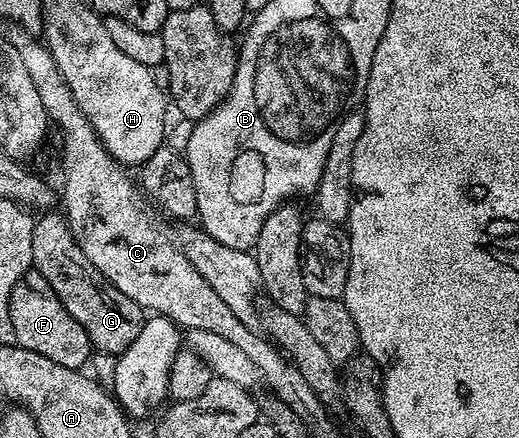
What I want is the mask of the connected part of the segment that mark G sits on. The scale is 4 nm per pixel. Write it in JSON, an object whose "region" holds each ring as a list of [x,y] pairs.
{"region":[[[44,212],[32,224],[32,264],[42,276],[46,276],[46,284],[54,288],[54,296],[62,300],[66,312],[82,324],[86,336],[92,342],[93,351],[118,356],[138,336],[145,311],[130,296],[118,292],[114,284],[100,274],[93,272],[79,257],[71,258],[64,242],[71,243],[74,235],[68,227],[68,219],[63,213]]]}

